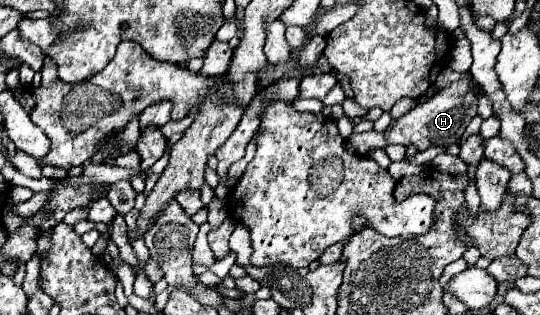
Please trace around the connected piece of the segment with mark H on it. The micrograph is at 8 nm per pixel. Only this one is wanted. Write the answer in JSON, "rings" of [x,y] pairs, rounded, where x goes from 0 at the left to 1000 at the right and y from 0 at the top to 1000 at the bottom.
{"rings":[[[859,238],[852,244],[844,263],[822,276],[819,289],[811,289],[804,308],[796,308],[793,321],[770,333],[759,359],[752,359],[748,371],[733,378],[715,416],[715,441],[719,454],[741,454],[741,460],[770,460],[778,448],[796,448],[804,460],[848,460],[867,390],[881,371],[881,346],[885,346],[885,283],[881,263]]]}

